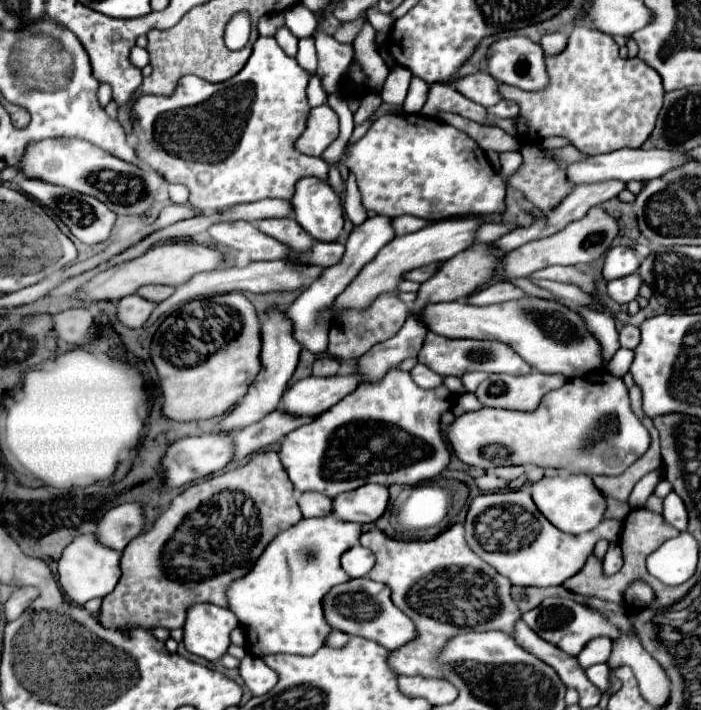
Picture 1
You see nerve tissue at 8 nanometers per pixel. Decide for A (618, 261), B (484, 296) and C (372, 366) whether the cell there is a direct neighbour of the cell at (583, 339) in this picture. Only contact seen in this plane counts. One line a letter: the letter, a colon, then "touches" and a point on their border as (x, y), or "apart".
A: apart
B: touches (494, 303)
C: touches (420, 320)

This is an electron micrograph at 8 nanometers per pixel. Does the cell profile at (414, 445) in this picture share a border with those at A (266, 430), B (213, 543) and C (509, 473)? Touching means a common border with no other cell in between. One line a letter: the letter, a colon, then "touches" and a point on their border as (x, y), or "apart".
A: touches (295, 429)
B: touches (286, 472)
C: apart

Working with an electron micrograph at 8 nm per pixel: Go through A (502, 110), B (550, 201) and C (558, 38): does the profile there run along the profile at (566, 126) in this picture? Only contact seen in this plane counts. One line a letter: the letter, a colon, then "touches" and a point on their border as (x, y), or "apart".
A: touches (514, 102)
B: touches (528, 144)
C: touches (562, 49)

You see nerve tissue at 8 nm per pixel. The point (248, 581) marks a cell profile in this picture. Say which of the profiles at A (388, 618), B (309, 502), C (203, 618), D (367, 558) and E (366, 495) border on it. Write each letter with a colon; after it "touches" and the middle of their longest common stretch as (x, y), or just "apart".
A: touches (323, 606)
B: touches (317, 516)
C: touches (235, 616)
D: touches (341, 564)
E: touches (346, 520)

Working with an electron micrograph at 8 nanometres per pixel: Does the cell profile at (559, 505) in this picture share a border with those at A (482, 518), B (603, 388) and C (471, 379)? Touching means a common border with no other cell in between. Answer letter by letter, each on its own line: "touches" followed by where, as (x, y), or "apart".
A: touches (552, 523)
B: touches (571, 471)
C: apart

